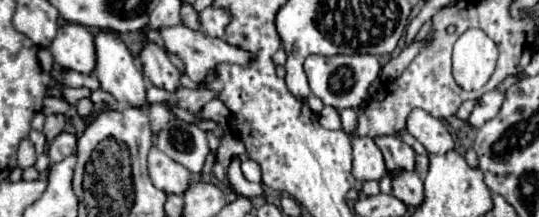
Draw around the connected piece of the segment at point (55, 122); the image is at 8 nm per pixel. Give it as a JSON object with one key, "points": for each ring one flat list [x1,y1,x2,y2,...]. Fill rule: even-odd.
{"points":[[51,114,51,116,47,116,47,122,45,122,45,128,43,128,43,134,47,136,47,140,51,142,57,134,61,134,63,132,63,128,65,128,65,114]]}

